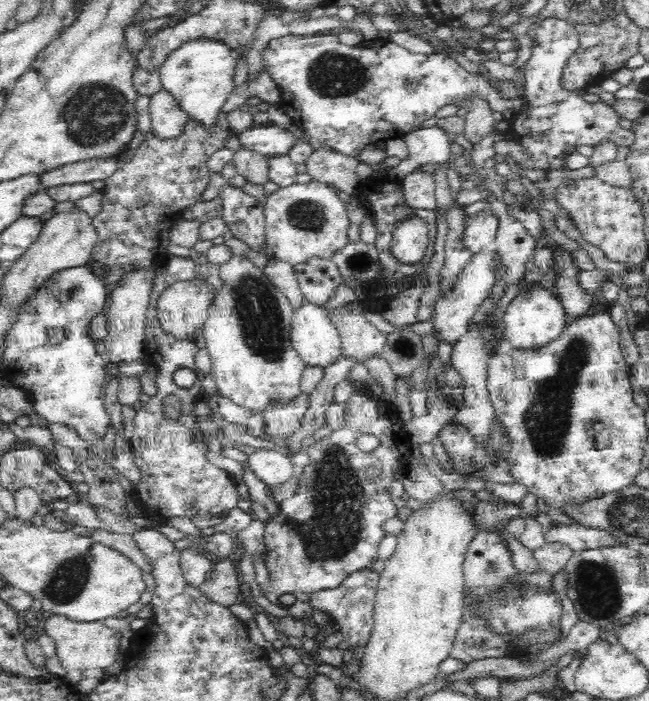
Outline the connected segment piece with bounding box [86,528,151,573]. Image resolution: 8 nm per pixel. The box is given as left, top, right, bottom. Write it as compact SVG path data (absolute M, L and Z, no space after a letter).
M93 528L93 530L90 530L90 532L86 534L86 537L126 555L142 572L151 572L146 557L144 557L144 554L140 553L140 549L136 548L136 543L132 541L133 535L123 535L105 529Z

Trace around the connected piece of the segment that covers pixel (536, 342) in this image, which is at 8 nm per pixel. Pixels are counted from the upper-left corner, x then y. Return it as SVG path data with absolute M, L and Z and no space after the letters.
M536 282L526 284L510 302L501 320L500 334L503 343L510 345L512 349L524 351L538 350L541 346L556 340L567 325L559 298L542 289Z

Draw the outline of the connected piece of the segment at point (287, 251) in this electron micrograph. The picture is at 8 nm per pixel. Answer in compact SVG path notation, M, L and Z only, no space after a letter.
M312 180L286 188L279 187L266 196L261 206L264 209L267 248L273 258L291 265L304 262L312 256L330 258L334 250L349 242L346 230L350 220L346 215L345 203L336 195L331 185Z

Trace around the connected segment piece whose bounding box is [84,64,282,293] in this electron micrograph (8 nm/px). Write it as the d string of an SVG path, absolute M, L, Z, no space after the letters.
M261 64L242 83L230 92L212 124L188 118L182 134L172 138L162 138L150 128L143 132L144 138L138 148L125 148L118 154L116 170L104 179L105 185L100 190L102 210L91 218L97 229L97 244L84 264L102 278L108 292L113 293L135 270L154 272L160 260L168 254L172 226L183 219L182 212L186 208L202 200L202 194L211 181L207 160L214 151L223 147L230 135L231 126L227 116L239 110L252 97L259 97L269 106L279 104L282 97L280 87L265 64Z

